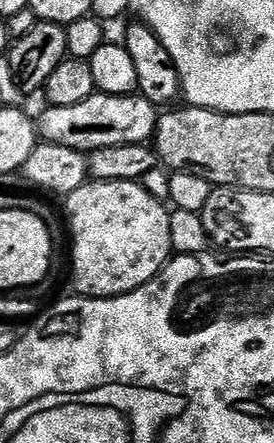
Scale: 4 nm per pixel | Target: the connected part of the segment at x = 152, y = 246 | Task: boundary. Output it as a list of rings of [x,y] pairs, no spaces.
[[[88,181],[81,185],[81,189],[77,189],[73,194],[66,196],[65,203],[67,203],[67,211],[65,210],[65,219],[69,224],[69,231],[71,227],[71,275],[75,278],[75,291],[74,294],[79,297],[86,297],[88,299],[112,299],[114,295],[124,295],[125,293],[129,293],[130,291],[136,291],[141,285],[145,285],[149,282],[153,277],[157,277],[157,273],[160,269],[166,265],[167,260],[172,258],[173,252],[171,249],[171,238],[169,237],[169,217],[171,216],[171,211],[166,207],[164,200],[154,199],[153,197],[149,197],[149,193],[145,190],[142,185],[142,182],[136,181],[130,183],[129,181],[101,181],[100,183],[94,181]]]

